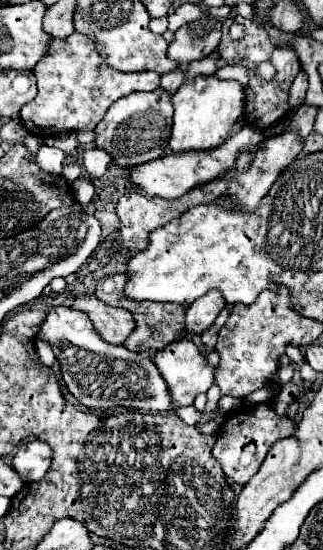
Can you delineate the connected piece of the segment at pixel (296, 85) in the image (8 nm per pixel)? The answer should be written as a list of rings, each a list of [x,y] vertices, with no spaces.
[[[301,68],[301,72],[297,74],[295,82],[293,82],[291,88],[289,88],[289,104],[291,104],[293,110],[303,104],[305,92],[307,92],[307,72]]]

